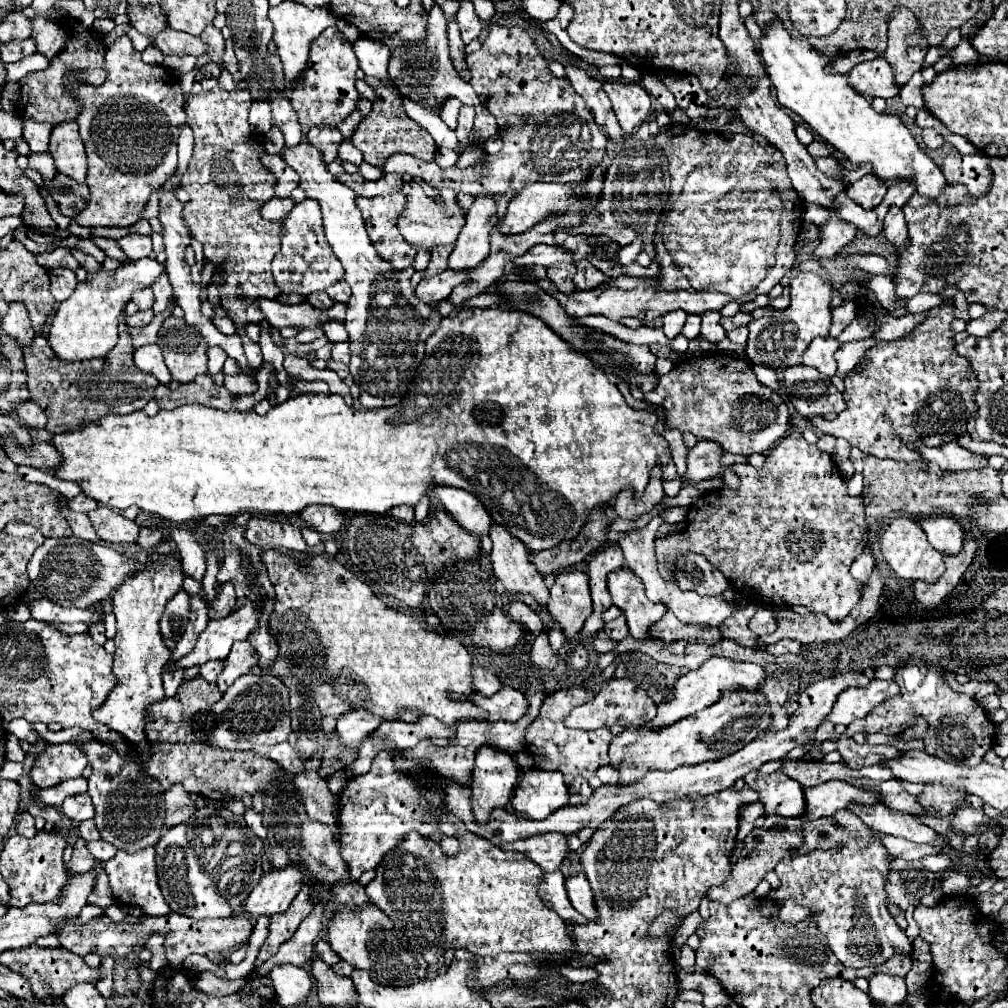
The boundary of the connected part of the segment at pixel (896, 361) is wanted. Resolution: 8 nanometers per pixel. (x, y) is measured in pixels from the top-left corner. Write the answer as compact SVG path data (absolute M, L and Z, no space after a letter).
M954 304L932 308L926 322L916 326L910 336L894 342L878 342L866 352L868 364L844 380L846 410L836 420L829 421L821 416L809 417L808 422L822 434L834 438L846 438L852 446L864 454L892 460L922 460L918 452L904 448L904 440L922 440L924 444L942 444L942 440L956 440L966 430L966 420L974 414L974 376L970 376L970 364L954 352L954 340L950 322L954 320Z

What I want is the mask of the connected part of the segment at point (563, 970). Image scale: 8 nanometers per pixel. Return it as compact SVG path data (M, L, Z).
M560 964L560 974L570 980L570 982L578 982L578 984L584 984L584 982L590 982L594 978L593 968L574 968L570 964Z

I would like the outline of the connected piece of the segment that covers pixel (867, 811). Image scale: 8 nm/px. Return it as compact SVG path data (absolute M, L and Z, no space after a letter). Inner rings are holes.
M852 804L848 810L854 812L868 828L876 832L900 836L912 842L926 842L926 844L934 844L936 840L936 832L920 824L912 814L894 812L892 808L886 808L884 804L870 804L870 806Z

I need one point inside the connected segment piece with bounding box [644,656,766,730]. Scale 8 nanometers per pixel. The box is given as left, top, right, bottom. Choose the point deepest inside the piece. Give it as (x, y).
(697, 689)

